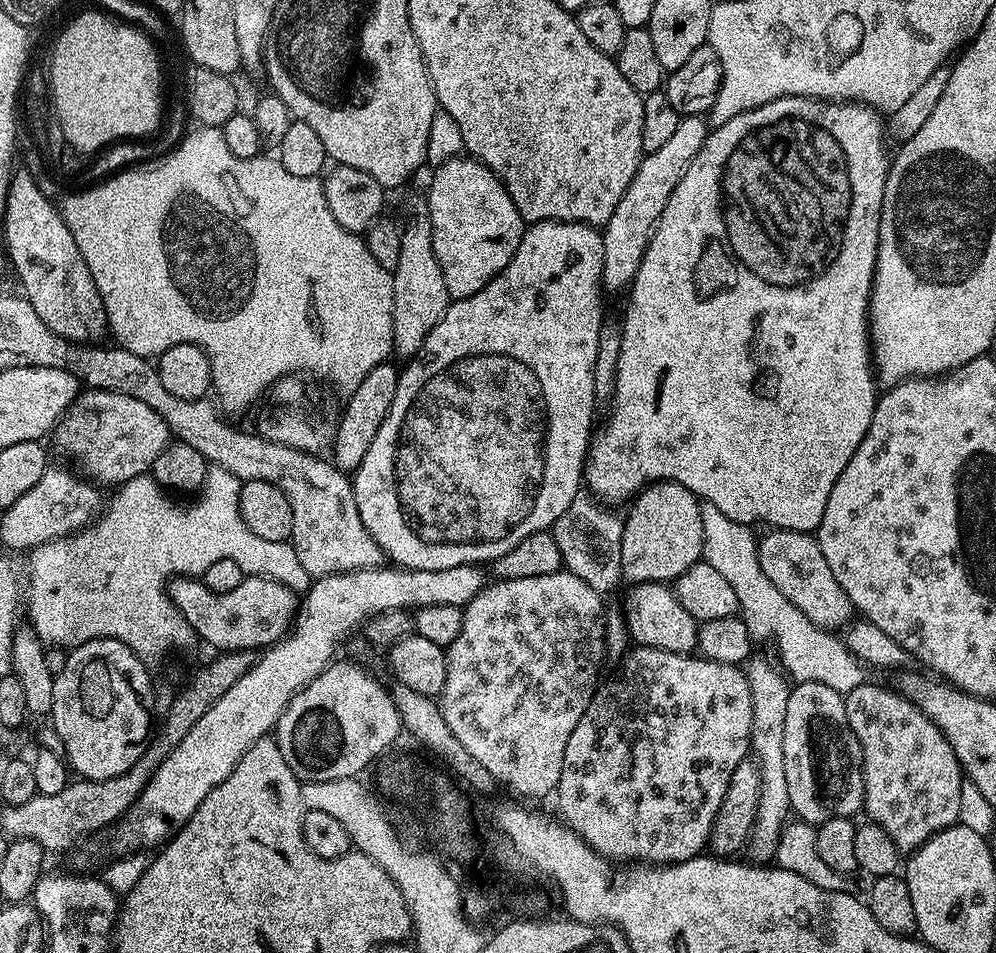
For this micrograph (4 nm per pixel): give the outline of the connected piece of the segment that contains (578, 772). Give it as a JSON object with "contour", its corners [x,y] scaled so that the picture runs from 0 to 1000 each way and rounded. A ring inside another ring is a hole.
{"contour":[[[646,678],[636,679],[621,694],[621,697],[622,702],[619,703],[618,710],[608,715],[607,718],[605,715],[599,721],[598,726],[594,729],[592,741],[588,741],[588,749],[584,749],[584,753],[580,753],[580,762],[576,762],[576,770],[572,770],[572,779],[568,779],[564,816],[556,832],[556,841],[558,839],[559,846],[562,847],[560,856],[600,897],[607,898],[609,902],[642,905],[656,909],[684,907],[708,893],[719,855],[723,853],[723,847],[729,837],[729,829],[733,825],[737,808],[752,792],[755,774],[755,738],[753,737],[751,710],[748,702],[738,697],[709,693],[702,686],[688,686]]]}

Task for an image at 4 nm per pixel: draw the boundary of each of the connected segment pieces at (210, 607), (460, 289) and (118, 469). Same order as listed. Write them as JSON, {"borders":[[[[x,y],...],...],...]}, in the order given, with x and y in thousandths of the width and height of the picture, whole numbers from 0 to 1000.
{"borders":[[[[246,603],[235,619],[216,621],[206,615],[204,608],[195,604],[174,604],[167,614],[169,626],[187,648],[194,664],[201,667],[221,684],[248,684],[264,682],[278,676],[288,667],[297,648],[298,622],[293,621],[283,611],[271,607]]],[[[461,162],[441,173],[436,180],[438,182],[435,183],[434,190],[430,193],[430,201],[428,200],[430,228],[432,229],[434,253],[436,254],[436,267],[440,271],[440,279],[444,279],[444,292],[448,295],[448,304],[450,305],[451,312],[454,315],[472,313],[472,308],[480,308],[480,304],[484,304],[484,300],[491,298],[499,288],[506,284],[506,281],[512,275],[512,271],[516,271],[516,262],[520,262],[520,254],[524,254],[524,246],[528,238],[528,232],[520,225],[520,216],[516,216],[516,212],[512,208],[508,195],[504,195],[501,187],[487,172],[482,171],[481,168],[476,168],[469,163]]],[[[99,409],[81,410],[64,438],[56,444],[55,458],[57,468],[70,482],[80,486],[79,494],[100,510],[119,510],[131,502],[146,498],[155,481],[159,481],[171,464],[167,443],[163,443],[151,426],[127,413]]]]}

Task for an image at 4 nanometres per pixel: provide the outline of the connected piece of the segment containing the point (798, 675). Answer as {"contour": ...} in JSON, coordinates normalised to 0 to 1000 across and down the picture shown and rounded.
{"contour":[[[704,528],[705,565],[707,566],[706,591],[717,594],[741,626],[743,650],[749,653],[749,661],[756,673],[776,672],[783,687],[781,697],[799,718],[825,716],[843,727],[857,724],[857,720],[868,717],[868,698],[847,677],[846,671],[834,662],[821,658],[805,640],[801,640],[769,607],[761,590],[761,562],[752,551],[737,548],[721,535],[721,531]]]}

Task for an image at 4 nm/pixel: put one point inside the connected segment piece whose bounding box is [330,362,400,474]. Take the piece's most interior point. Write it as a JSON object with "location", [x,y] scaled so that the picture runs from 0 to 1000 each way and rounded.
{"location":[368,426]}

